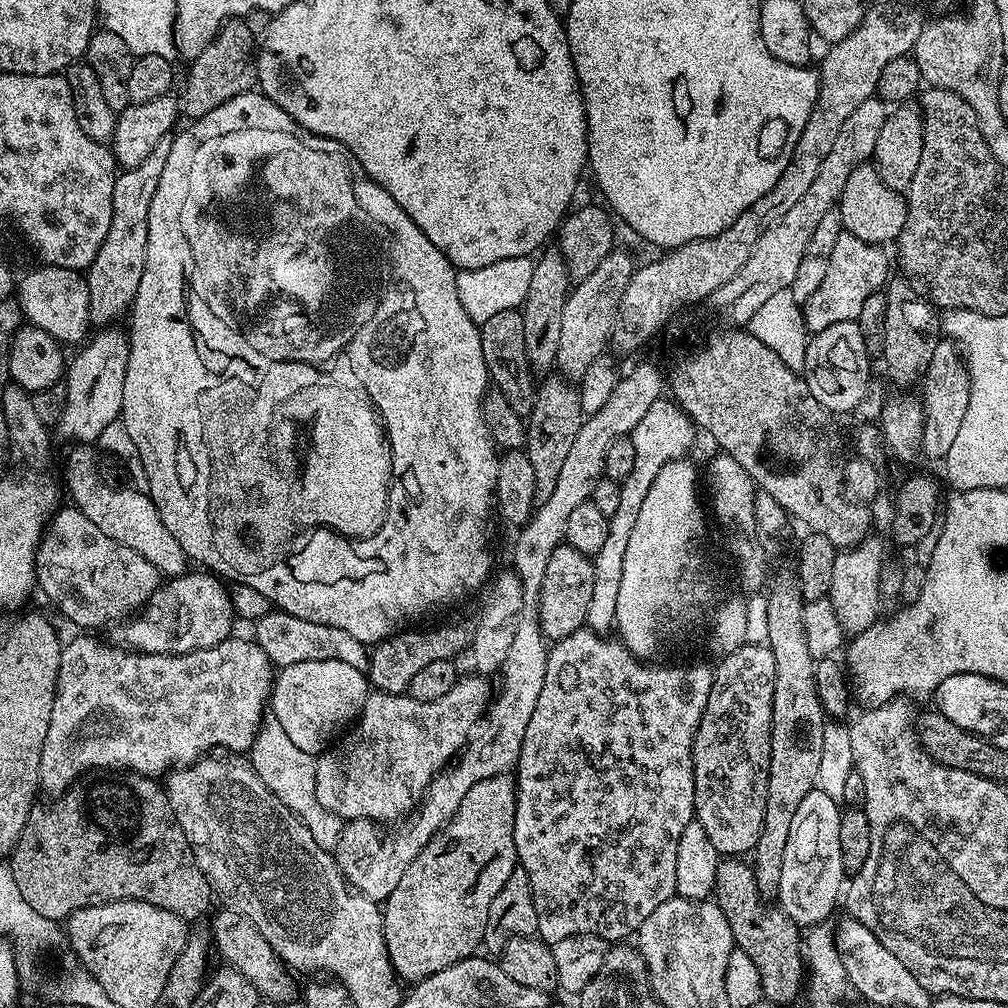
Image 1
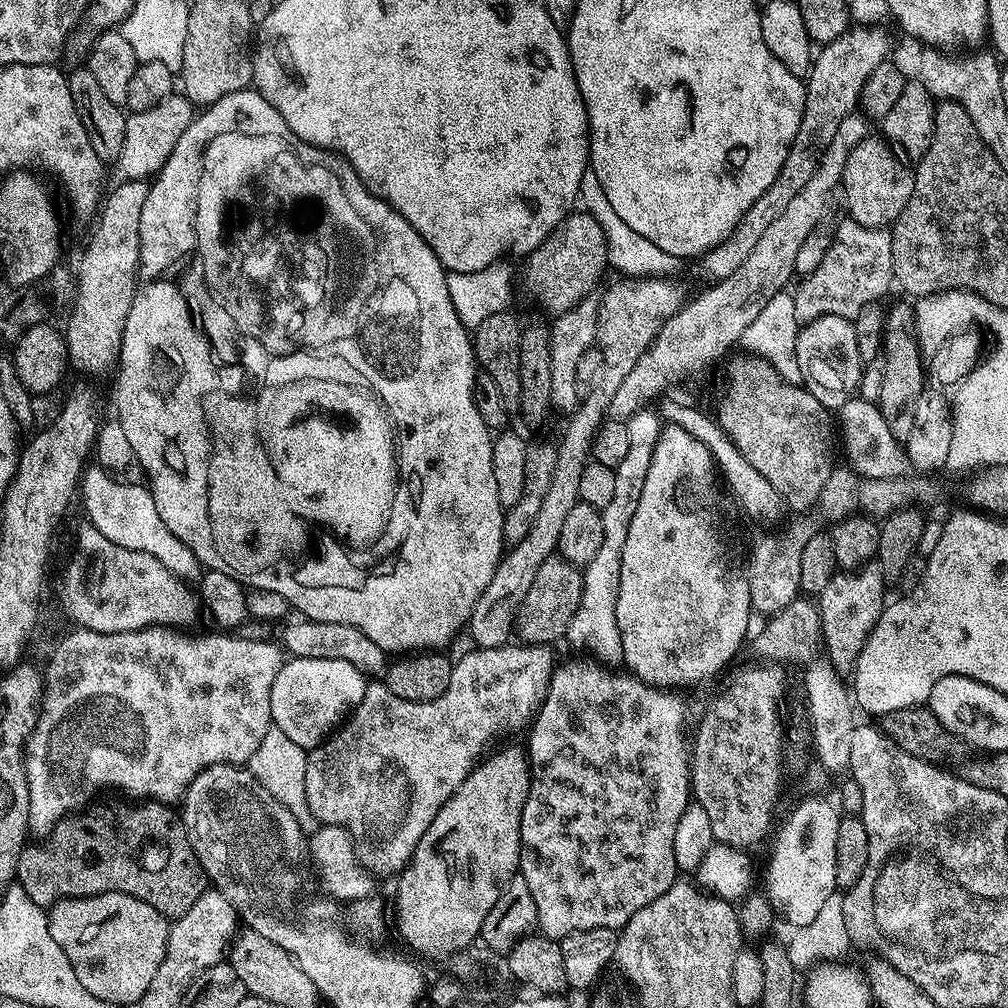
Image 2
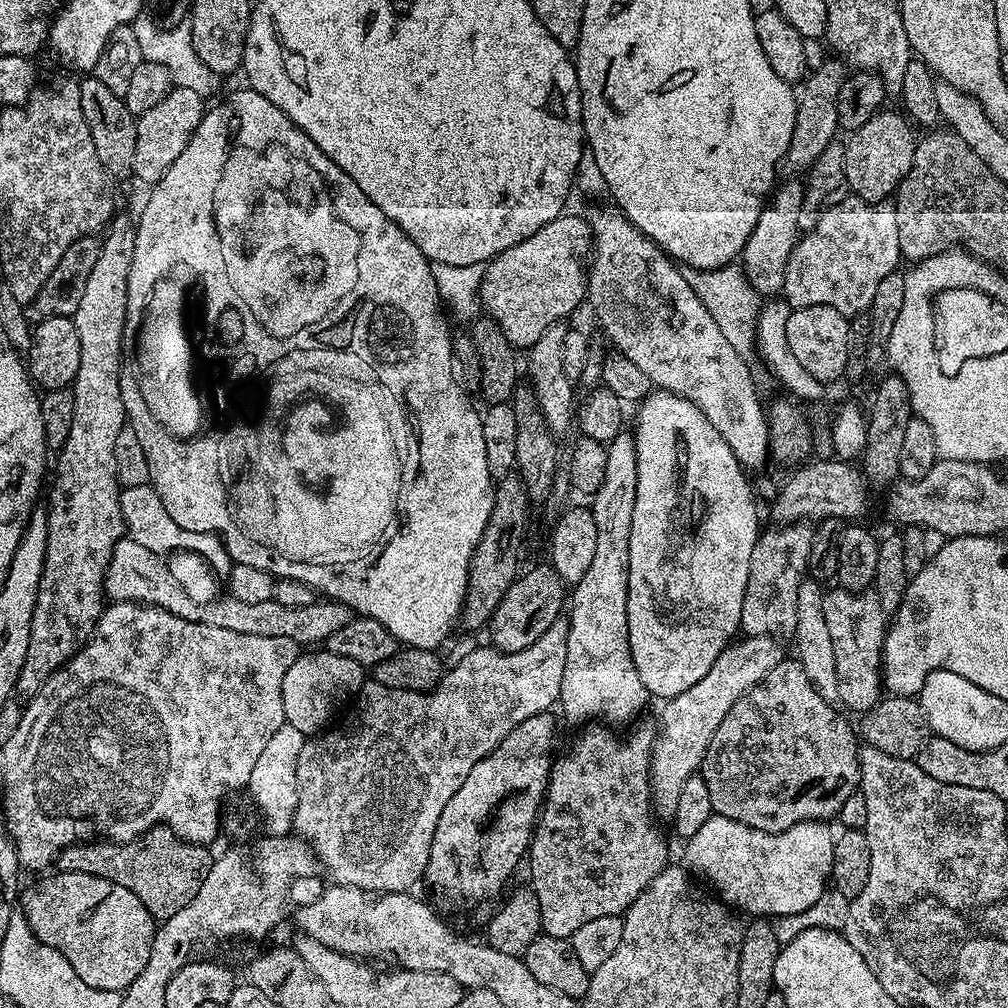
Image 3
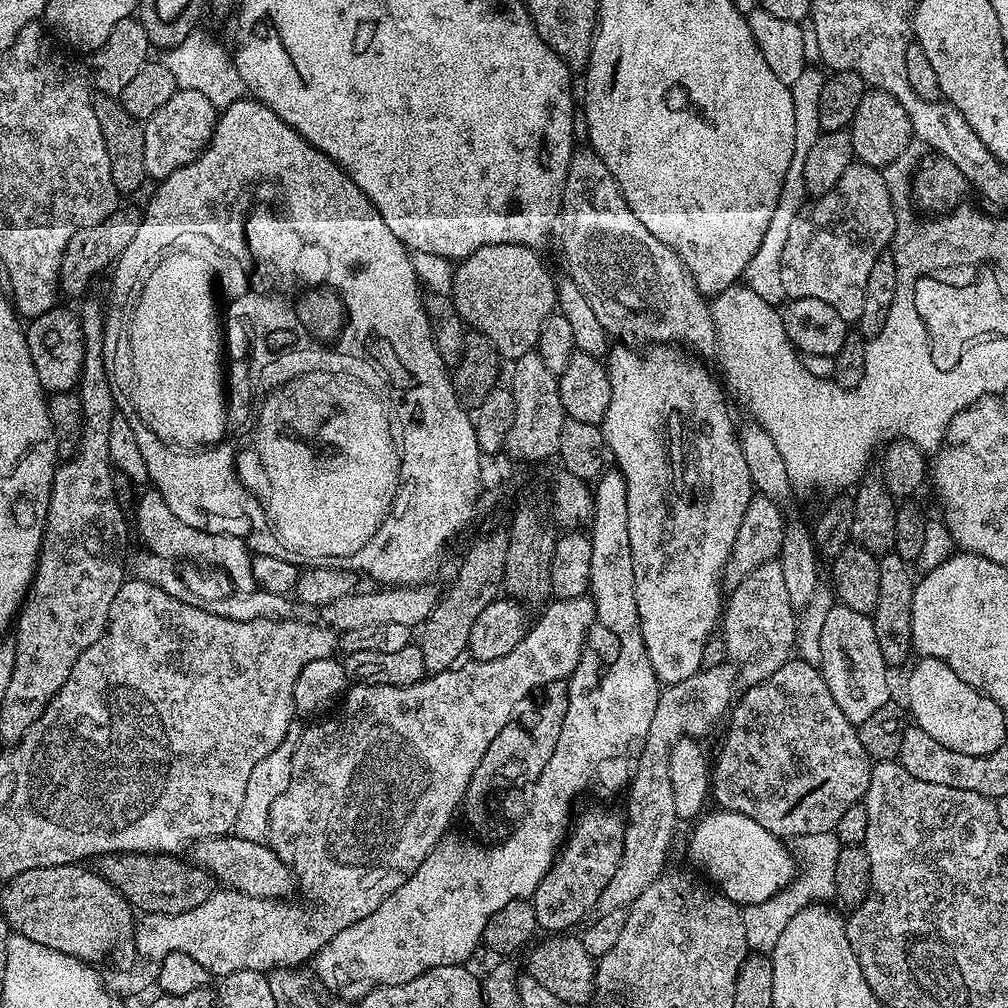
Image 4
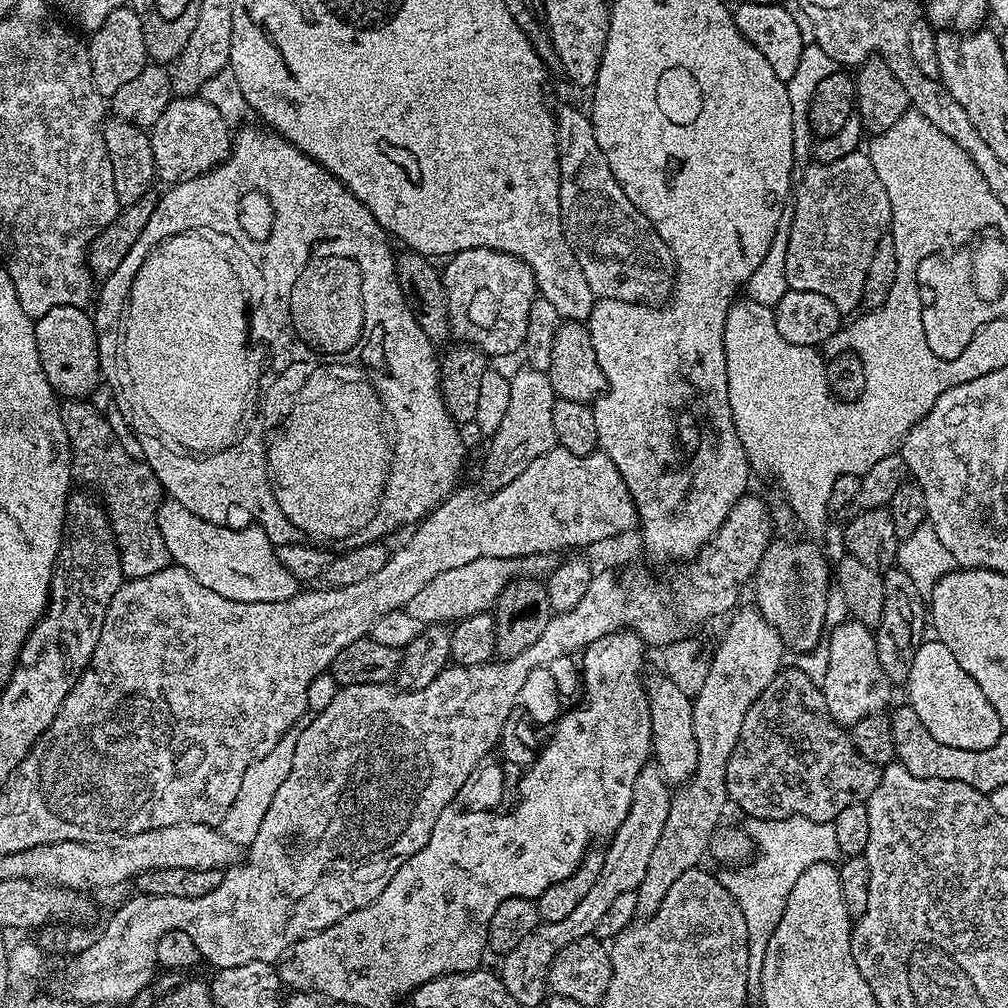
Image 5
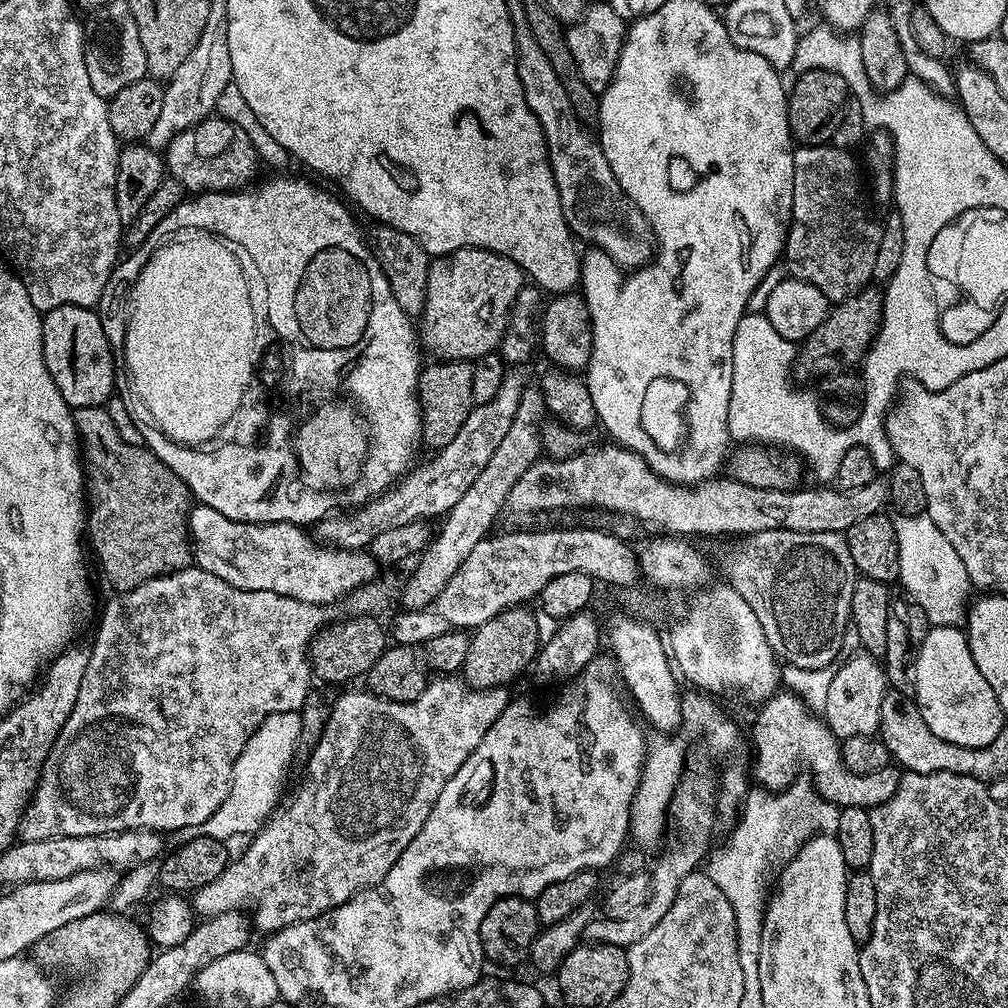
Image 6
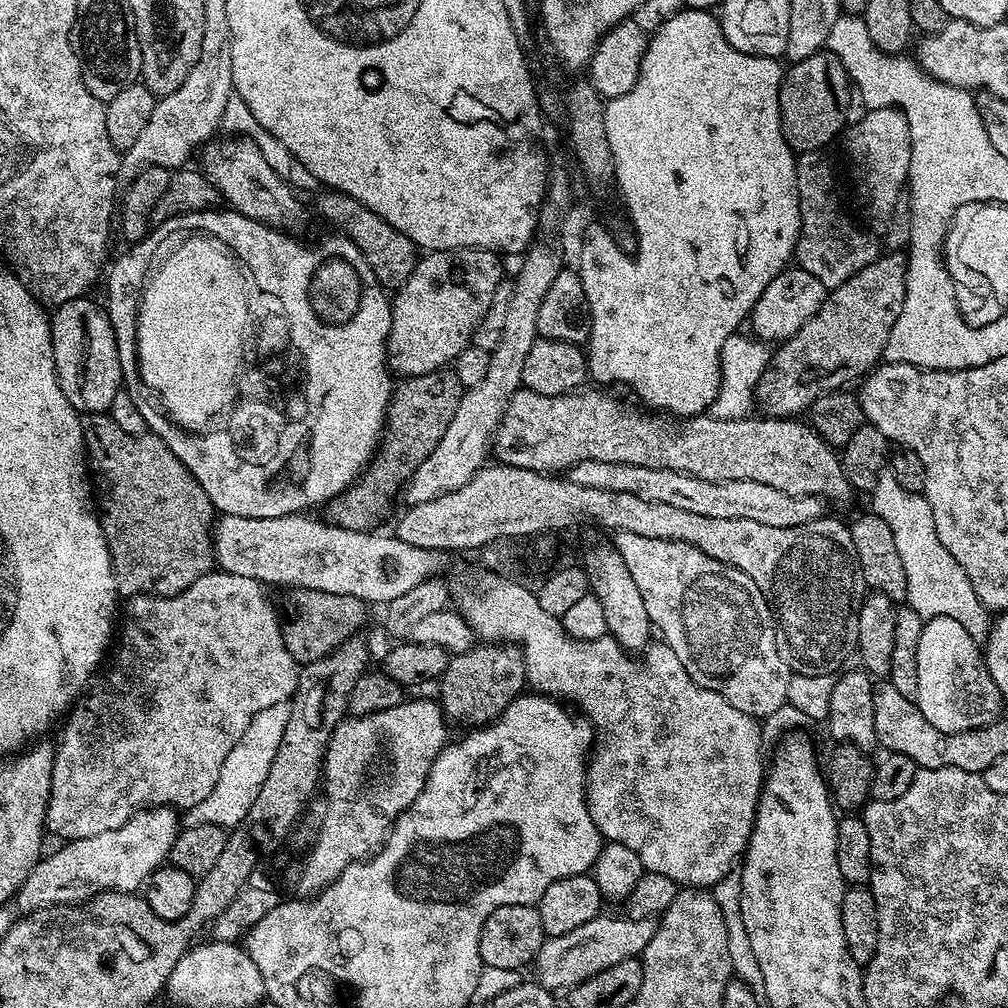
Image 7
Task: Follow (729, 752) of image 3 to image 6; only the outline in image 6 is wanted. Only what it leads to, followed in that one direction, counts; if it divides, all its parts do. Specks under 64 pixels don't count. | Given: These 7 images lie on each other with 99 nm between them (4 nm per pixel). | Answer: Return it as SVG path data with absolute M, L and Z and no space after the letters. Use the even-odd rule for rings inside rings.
M778 690L770 699L764 701L757 712L759 714L756 718L756 725L752 728L752 748L756 751L756 765L750 768L751 775L757 785L775 792L783 791L792 785L798 772L796 766L798 766L800 770L807 770L814 781L815 788L825 800L840 808L866 808L869 810L886 802L894 794L894 790L898 790L898 782L902 775L899 767L879 768L876 772L861 776L847 771L842 760L836 760L836 756L842 754L841 741L829 730L823 719L808 709L805 702L791 691Z

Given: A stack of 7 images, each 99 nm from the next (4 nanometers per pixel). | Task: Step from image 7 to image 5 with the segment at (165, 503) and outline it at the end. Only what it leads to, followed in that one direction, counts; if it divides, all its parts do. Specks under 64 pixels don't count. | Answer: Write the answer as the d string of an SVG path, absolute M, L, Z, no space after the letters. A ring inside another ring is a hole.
M65 399L60 406L62 426L66 426L68 449L72 455L72 479L77 485L95 493L99 503L103 504L118 546L120 569L125 577L137 580L158 574L158 570L172 564L172 555L170 550L166 550L166 542L162 542L154 511L165 499L164 487L148 463L120 445L107 415L88 403L92 402Z

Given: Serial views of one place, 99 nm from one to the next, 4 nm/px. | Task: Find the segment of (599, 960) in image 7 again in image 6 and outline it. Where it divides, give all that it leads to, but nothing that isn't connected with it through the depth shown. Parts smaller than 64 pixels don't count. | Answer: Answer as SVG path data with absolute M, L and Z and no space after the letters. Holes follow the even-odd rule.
M689 759L686 766L692 773L688 771L683 773L685 776L680 785L678 783L675 785L670 805L670 824L671 827L676 827L678 837L667 841L669 844L664 856L658 857L656 865L650 868L651 898L646 902L646 906L632 911L627 918L614 918L613 920L594 918L584 931L583 939L585 941L618 946L625 950L634 946L634 942L646 938L646 934L650 934L650 930L654 930L654 926L658 926L658 922L662 922L666 910L670 910L670 905L674 902L674 894L678 894L678 886L682 882L682 878L686 878L691 872L695 872L701 867L702 861L709 853L708 842L712 834L714 820L716 816L718 817L718 776L715 768L710 766L706 760Z

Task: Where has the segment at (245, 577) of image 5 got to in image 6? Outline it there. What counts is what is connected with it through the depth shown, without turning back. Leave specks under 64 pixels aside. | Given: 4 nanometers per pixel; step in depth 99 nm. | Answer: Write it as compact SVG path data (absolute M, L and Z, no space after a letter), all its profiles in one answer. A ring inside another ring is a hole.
M197 503L188 514L188 535L192 541L192 555L195 567L230 582L230 586L242 590L270 590L307 604L335 605L335 600L347 597L355 588L371 584L377 579L378 565L371 551L353 550L350 548L333 548L317 542L299 524L248 524L246 521L232 521L218 510Z

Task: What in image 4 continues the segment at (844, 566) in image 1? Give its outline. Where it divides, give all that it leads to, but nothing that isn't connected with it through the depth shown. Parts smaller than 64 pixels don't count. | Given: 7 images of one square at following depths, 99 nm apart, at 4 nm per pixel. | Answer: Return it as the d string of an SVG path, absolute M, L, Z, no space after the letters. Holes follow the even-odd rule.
M839 602L833 603L826 614L826 622L822 622L822 638L820 639L820 664L826 685L829 686L839 709L854 725L860 725L876 710L890 703L888 696L888 663L882 658L882 650L878 647L878 637L874 634L874 622L871 615L858 610L850 610L850 606Z

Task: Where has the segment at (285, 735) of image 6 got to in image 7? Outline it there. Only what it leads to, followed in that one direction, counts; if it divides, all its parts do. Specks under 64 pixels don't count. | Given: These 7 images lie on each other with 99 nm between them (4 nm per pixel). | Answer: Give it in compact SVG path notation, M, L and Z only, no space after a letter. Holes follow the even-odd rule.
M288 704L266 706L266 710L254 714L250 726L246 726L246 734L238 738L238 746L226 754L226 762L222 762L222 770L218 774L218 782L214 782L210 798L204 798L198 806L183 813L183 827L213 824L231 830L244 823L250 806L254 806L254 798L258 798L258 790L262 790L262 782L266 782L270 762L274 762L274 754L278 754L282 730L286 730L287 721Z

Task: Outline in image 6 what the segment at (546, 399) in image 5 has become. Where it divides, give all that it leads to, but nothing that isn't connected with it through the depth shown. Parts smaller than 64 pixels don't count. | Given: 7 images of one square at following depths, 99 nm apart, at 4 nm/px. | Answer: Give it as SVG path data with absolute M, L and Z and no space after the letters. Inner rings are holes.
M536 386L525 387L518 402L516 420L510 430L506 430L506 438L502 438L498 450L494 450L494 455L490 457L490 462L486 462L486 470L482 470L482 474L474 478L470 490L466 490L466 494L462 494L462 498L458 498L455 506L443 517L444 529L441 532L439 529L438 535L415 561L416 569L405 582L404 593L400 596L404 603L401 605L405 609L435 605L442 586L446 586L458 566L462 566L466 554L470 554L470 550L474 550L474 546L478 546L478 542L482 542L493 531L492 523L499 518L500 511L505 511L510 490L514 490L514 482L518 482L518 478L522 478L522 474L526 474L526 470L530 470L530 466L541 459L543 416L546 416L544 393Z

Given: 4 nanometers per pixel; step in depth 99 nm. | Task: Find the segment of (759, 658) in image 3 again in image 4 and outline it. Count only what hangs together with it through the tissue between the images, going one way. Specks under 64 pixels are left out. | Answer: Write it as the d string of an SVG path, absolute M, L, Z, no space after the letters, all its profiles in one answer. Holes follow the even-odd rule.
M731 663L705 666L699 672L690 674L690 678L682 678L682 682L667 685L658 698L658 706L654 706L654 719L650 722L650 734L646 734L646 746L642 746L642 758L638 758L638 770L632 775L632 782L626 789L628 796L628 812L624 822L624 841L622 842L622 858L618 862L618 870L614 870L614 878L606 882L606 890L602 890L600 912L609 912L615 908L627 909L654 882L660 873L665 871L664 864L668 856L668 847L672 844L672 835L676 832L678 821L674 810L674 790L670 786L670 750L681 738L704 738L704 735L716 724L720 715L729 711L733 703L732 683L736 684L738 672Z

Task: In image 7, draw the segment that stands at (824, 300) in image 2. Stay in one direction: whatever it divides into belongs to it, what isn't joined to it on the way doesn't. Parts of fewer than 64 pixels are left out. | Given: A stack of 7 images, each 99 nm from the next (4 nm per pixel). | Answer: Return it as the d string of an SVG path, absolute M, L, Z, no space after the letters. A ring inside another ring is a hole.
M823 151L802 152L796 156L796 185L800 207L800 233L796 239L795 263L806 274L814 274L826 290L842 286L846 278L854 278L858 270L870 266L882 248L868 232L863 232L840 205L836 193L836 172ZM877 242L877 245L876 245Z

